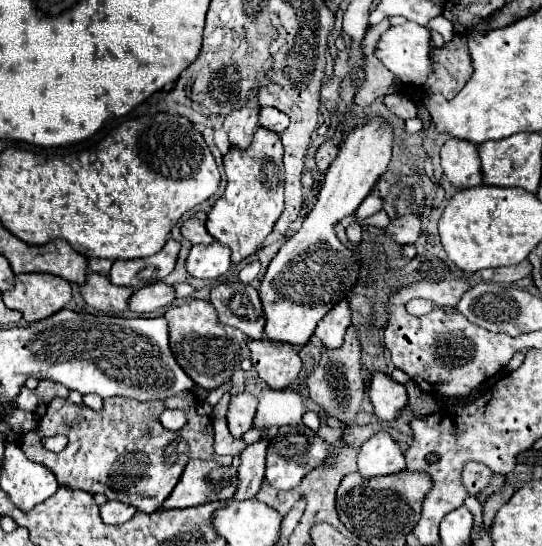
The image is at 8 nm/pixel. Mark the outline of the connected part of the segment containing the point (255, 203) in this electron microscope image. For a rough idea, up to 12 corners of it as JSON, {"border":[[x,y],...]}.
{"border":[[259,128],[223,156],[205,228],[239,264],[283,212],[283,146]]}

